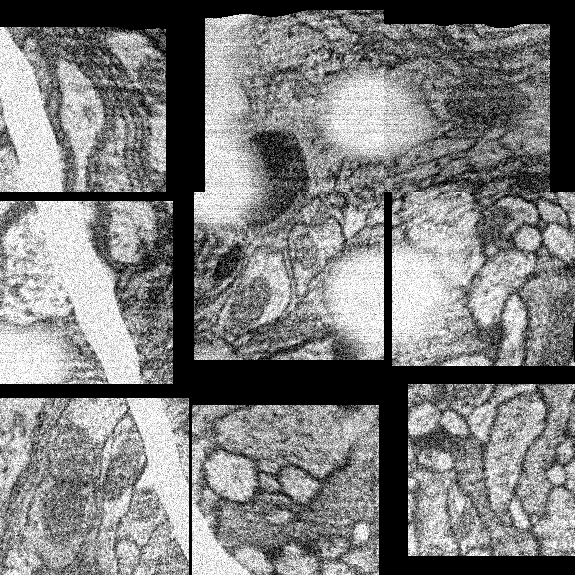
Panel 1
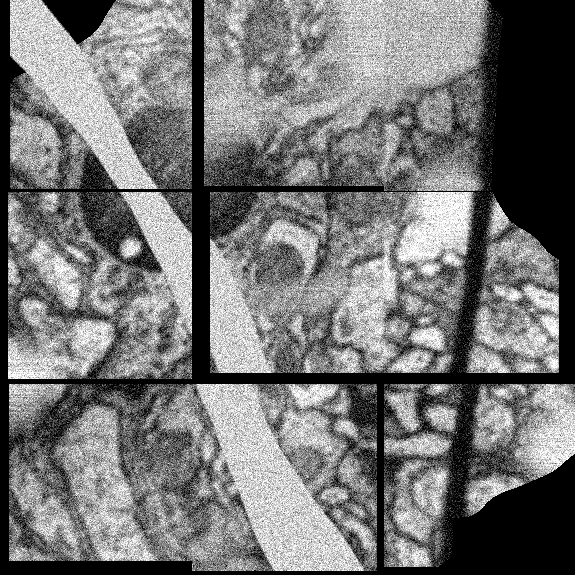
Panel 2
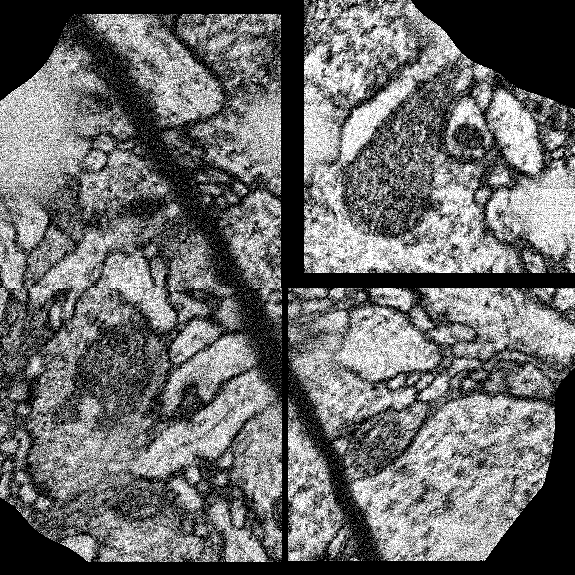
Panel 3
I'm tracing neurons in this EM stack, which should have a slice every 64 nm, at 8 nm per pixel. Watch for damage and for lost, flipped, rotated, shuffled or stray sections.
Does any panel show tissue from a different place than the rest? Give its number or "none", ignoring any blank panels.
3

